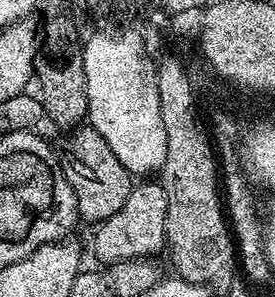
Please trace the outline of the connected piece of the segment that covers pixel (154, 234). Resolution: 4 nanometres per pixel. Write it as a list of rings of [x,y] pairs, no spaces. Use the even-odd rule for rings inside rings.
[[[135,182],[128,193],[128,201],[124,201],[124,206],[120,208],[120,213],[112,213],[108,221],[93,228],[95,257],[103,265],[109,265],[125,259],[148,259],[157,256],[157,251],[166,247],[167,213],[168,193],[164,193],[161,182]]]

